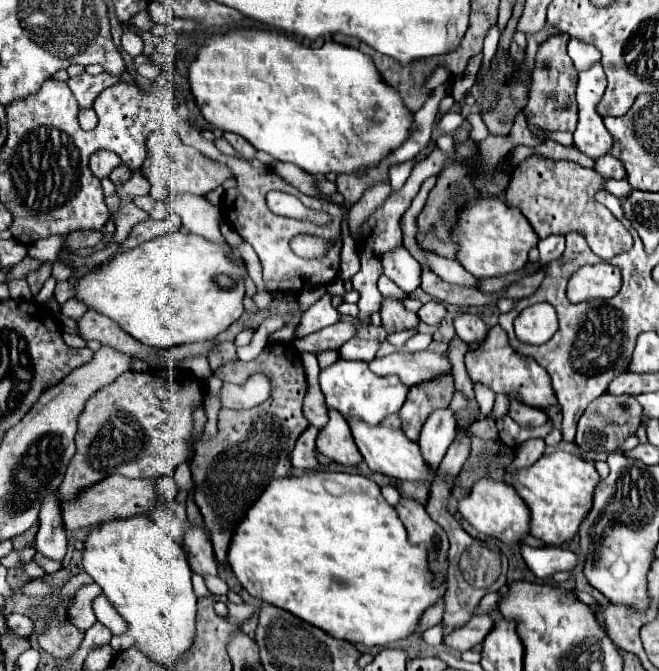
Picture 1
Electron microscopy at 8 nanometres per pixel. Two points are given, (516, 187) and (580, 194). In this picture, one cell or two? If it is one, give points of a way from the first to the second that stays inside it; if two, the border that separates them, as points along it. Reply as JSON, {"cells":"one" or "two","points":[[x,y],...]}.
{"cells":"one","points":[[573,192]]}

